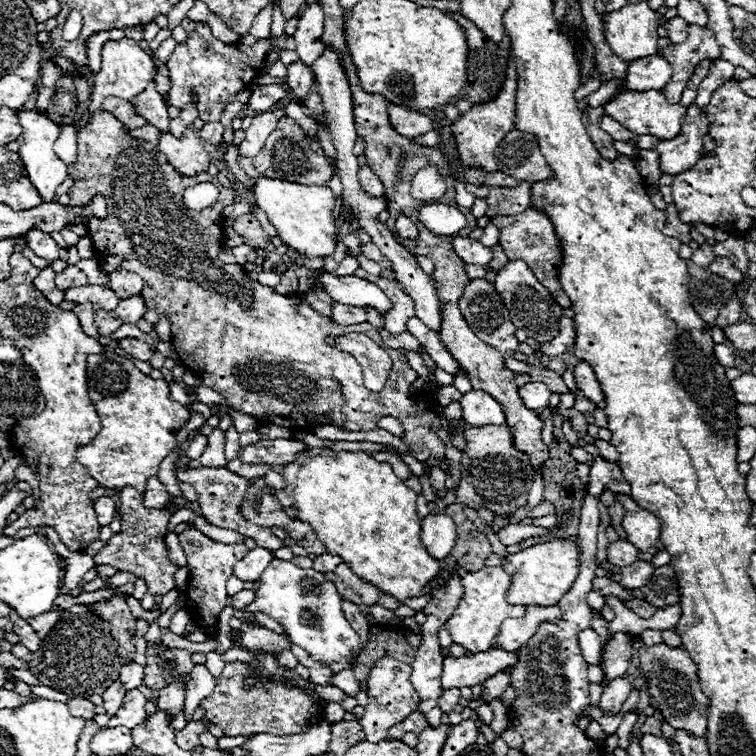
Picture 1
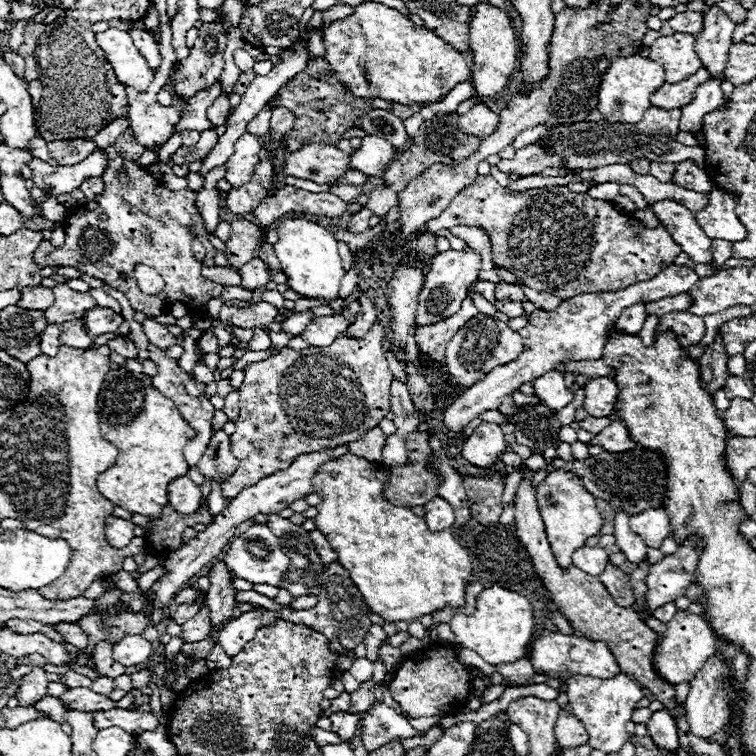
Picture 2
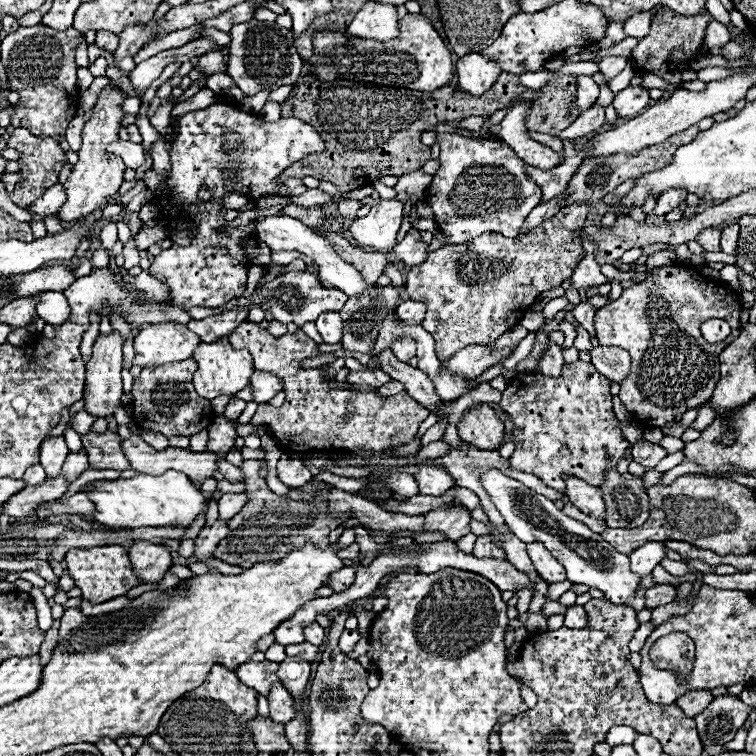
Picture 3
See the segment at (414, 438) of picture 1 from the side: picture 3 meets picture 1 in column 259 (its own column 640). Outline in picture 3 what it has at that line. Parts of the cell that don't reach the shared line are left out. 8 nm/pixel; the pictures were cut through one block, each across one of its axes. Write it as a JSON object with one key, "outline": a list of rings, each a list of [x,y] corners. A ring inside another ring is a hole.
{"outline":[[[672,264],[672,266],[658,266],[654,272],[640,284],[634,284],[632,288],[622,290],[618,300],[610,300],[606,306],[596,310],[594,316],[594,328],[596,338],[600,340],[600,346],[620,346],[632,354],[632,368],[630,374],[620,382],[620,400],[624,402],[624,408],[640,418],[650,428],[662,428],[668,422],[680,422],[682,414],[690,408],[702,406],[710,392],[714,390],[718,376],[720,376],[720,364],[718,354],[740,334],[740,296],[736,290],[710,282],[702,278],[692,266],[686,264]],[[708,318],[722,318],[732,326],[732,334],[724,338],[722,342],[708,344],[700,334],[700,322]],[[646,358],[646,372],[640,372]]]}

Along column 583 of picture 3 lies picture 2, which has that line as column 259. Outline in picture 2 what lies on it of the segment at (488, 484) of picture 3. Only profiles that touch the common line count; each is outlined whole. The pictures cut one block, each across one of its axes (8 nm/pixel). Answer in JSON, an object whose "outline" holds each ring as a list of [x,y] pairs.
{"outline":[[[254,524],[240,538],[234,538],[222,560],[226,562],[228,568],[232,568],[236,578],[244,578],[252,584],[270,584],[270,586],[278,586],[282,572],[288,566],[288,558],[280,552],[278,538],[266,524]]]}

